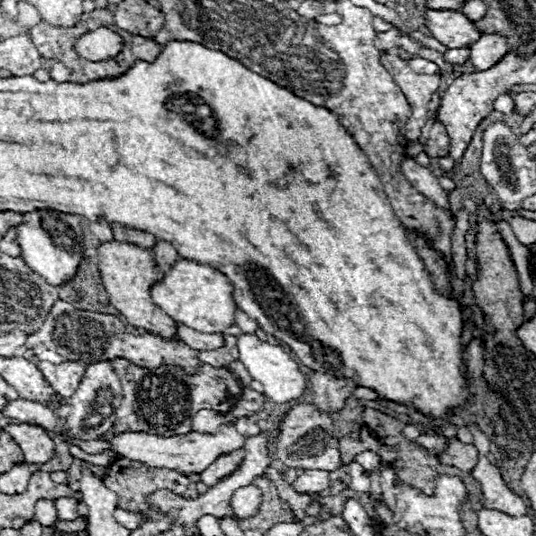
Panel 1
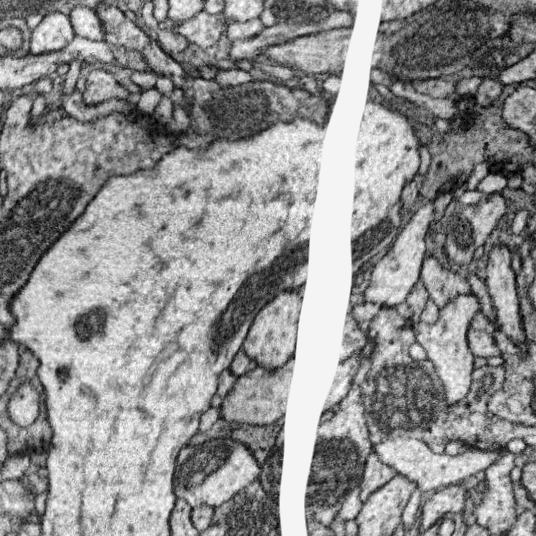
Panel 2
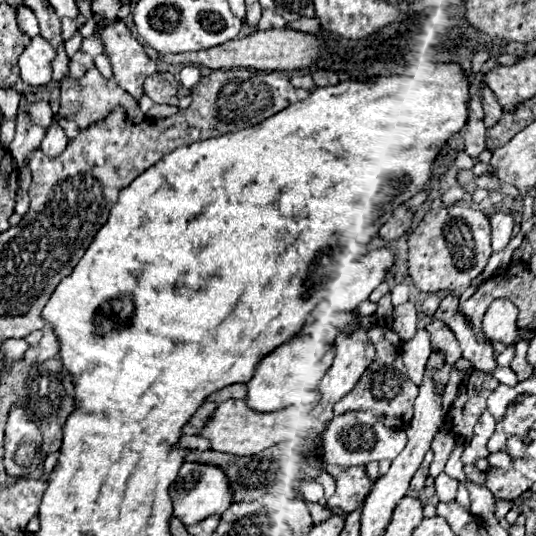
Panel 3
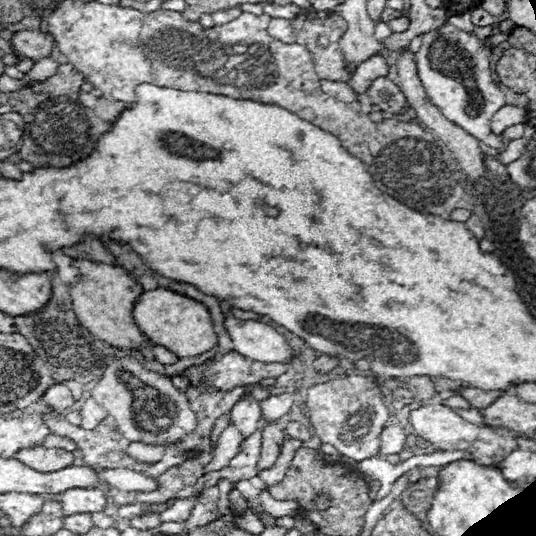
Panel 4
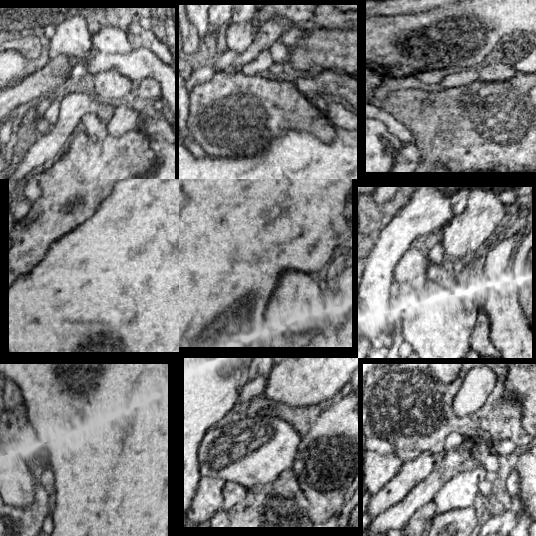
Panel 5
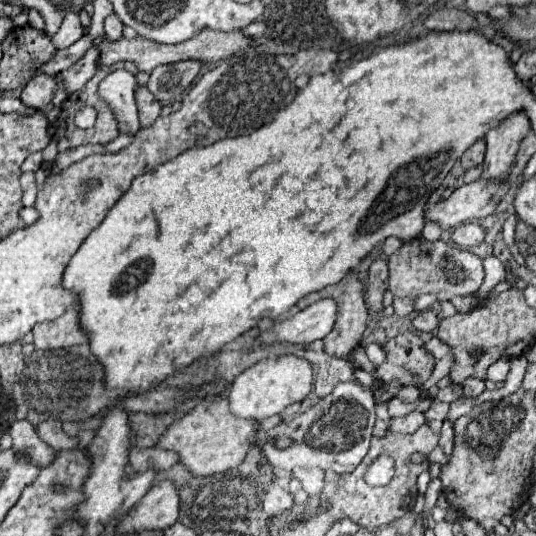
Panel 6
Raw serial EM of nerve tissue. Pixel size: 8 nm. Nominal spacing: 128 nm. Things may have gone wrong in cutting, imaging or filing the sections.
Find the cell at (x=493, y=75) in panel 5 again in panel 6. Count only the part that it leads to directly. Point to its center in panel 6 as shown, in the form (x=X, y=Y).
(x=475, y=157)

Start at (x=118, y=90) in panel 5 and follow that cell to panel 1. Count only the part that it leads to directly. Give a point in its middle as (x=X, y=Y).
(x=418, y=89)

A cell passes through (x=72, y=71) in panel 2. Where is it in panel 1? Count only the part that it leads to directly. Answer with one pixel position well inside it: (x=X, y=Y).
(x=459, y=56)

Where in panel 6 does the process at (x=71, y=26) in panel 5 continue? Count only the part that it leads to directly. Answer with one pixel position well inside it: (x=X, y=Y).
(x=40, y=91)

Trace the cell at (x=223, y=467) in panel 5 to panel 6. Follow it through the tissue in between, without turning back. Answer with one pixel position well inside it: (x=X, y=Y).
(x=158, y=510)

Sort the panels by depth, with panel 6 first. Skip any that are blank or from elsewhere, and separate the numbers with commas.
6, 4, 3, 1, 2, 5

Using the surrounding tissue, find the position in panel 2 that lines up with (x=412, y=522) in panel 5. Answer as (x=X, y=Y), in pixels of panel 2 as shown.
(x=414, y=517)

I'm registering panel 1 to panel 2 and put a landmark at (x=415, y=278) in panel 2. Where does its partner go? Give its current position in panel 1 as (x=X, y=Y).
(x=278, y=400)

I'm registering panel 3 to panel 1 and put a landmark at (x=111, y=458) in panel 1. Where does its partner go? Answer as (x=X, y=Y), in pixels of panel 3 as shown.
(x=439, y=436)

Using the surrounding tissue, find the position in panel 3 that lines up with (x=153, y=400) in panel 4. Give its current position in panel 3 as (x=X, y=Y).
(x=337, y=424)

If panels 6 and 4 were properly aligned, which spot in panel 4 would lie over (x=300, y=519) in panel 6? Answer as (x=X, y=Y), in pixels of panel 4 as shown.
(x=59, y=411)

